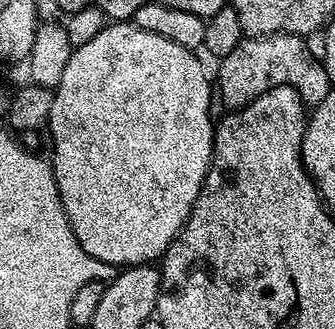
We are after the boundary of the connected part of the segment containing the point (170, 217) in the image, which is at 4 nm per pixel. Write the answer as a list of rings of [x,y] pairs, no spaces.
[[[111,22],[89,42],[78,45],[72,51],[69,63],[65,66],[65,74],[61,74],[61,82],[53,89],[53,110],[51,111],[51,144],[55,147],[55,181],[61,194],[61,202],[65,206],[65,214],[69,218],[69,226],[85,246],[85,250],[93,258],[112,266],[134,266],[151,264],[158,261],[167,247],[177,238],[177,234],[185,226],[193,206],[197,202],[197,194],[211,169],[211,151],[215,141],[215,124],[211,120],[211,94],[213,98],[213,80],[203,69],[196,53],[185,46],[177,46],[177,42],[169,42],[169,38],[161,38],[161,34],[149,34],[141,30],[133,22]]]

